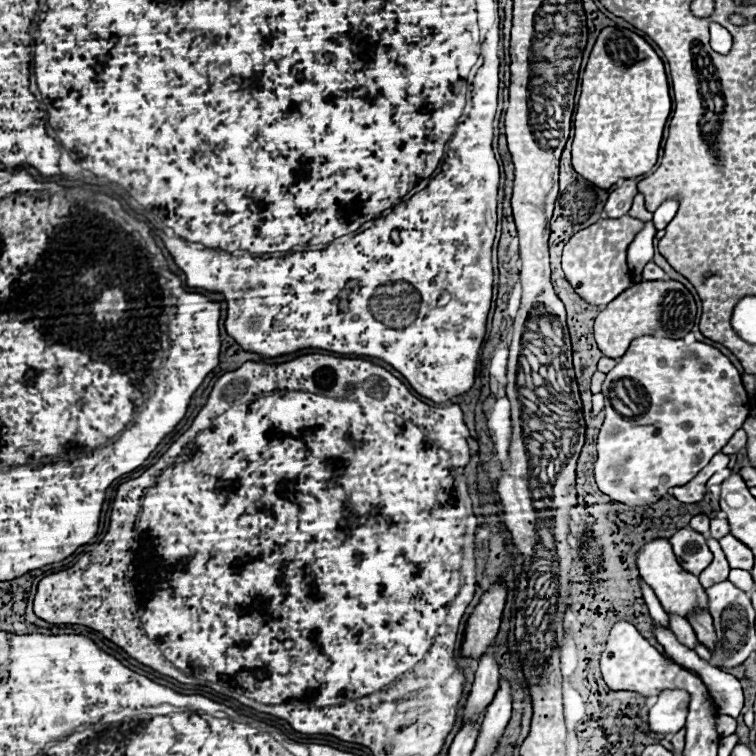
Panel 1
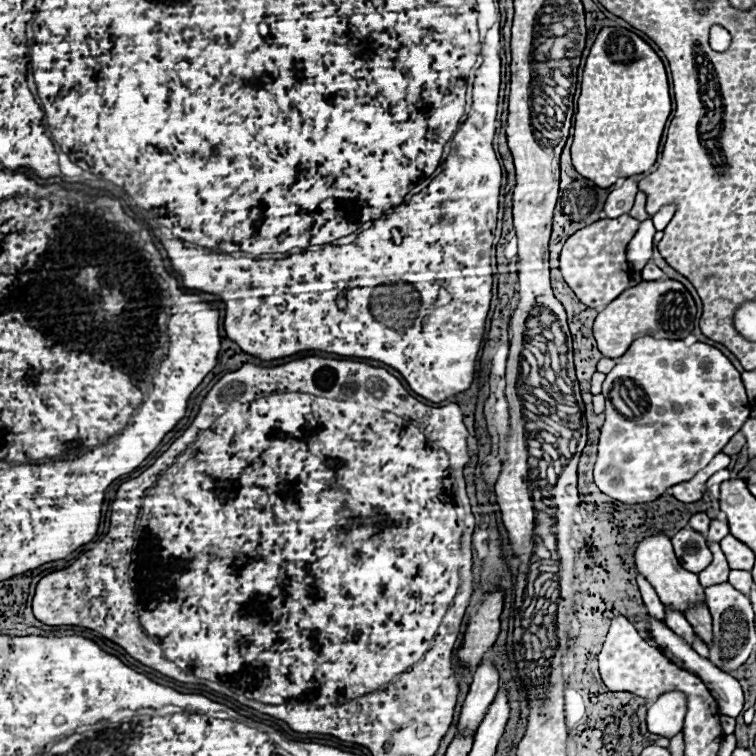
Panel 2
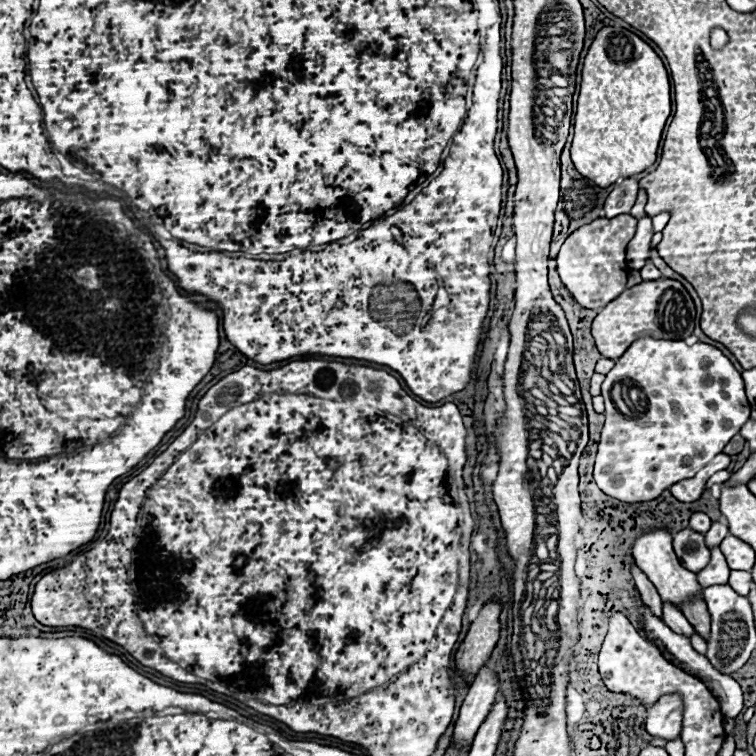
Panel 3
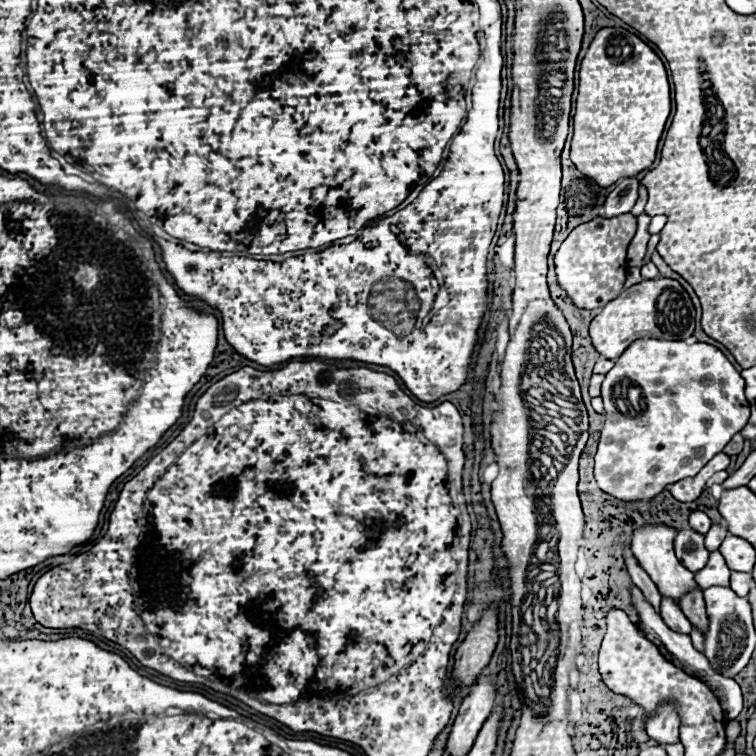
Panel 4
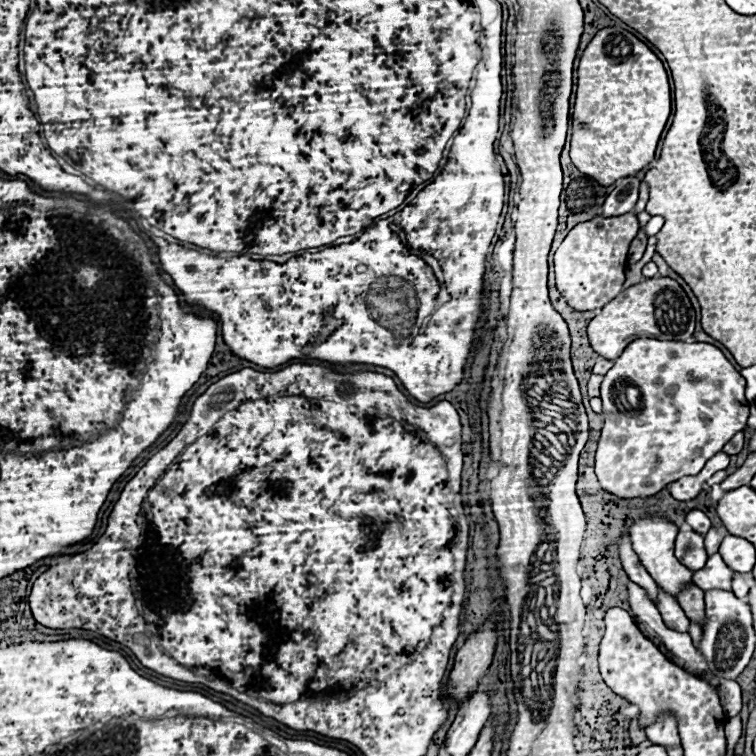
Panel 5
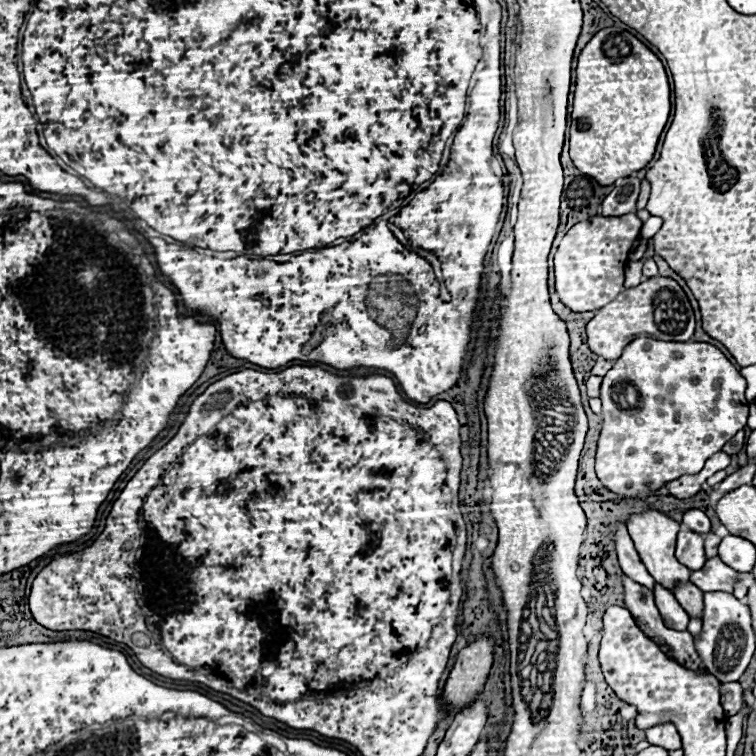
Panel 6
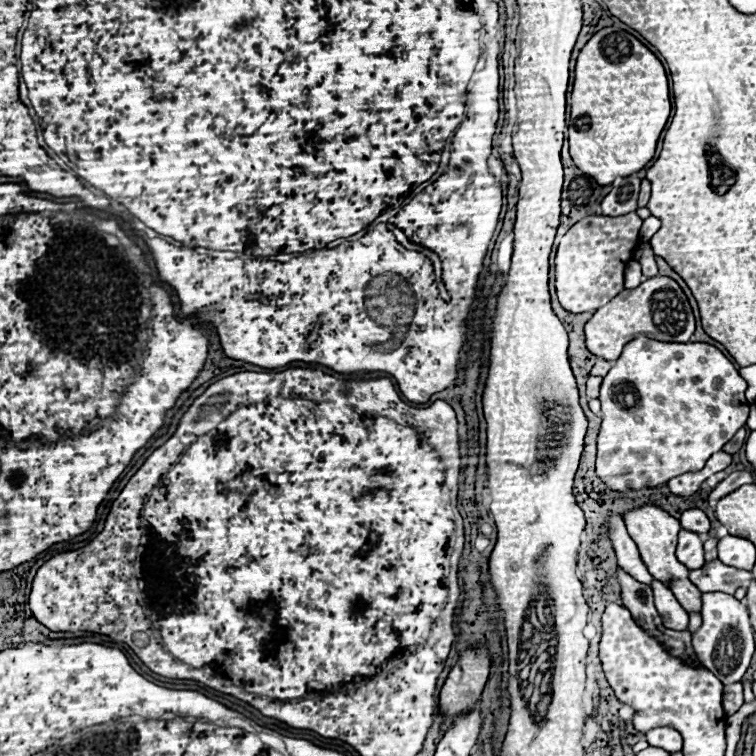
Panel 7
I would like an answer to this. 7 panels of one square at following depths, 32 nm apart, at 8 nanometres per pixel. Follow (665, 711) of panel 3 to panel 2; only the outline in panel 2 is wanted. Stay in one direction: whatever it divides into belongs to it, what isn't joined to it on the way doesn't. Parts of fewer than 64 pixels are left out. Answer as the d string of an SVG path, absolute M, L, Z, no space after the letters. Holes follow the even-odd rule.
M666 692L648 708L648 730L662 738L672 738L682 732L686 714L686 696L682 692Z

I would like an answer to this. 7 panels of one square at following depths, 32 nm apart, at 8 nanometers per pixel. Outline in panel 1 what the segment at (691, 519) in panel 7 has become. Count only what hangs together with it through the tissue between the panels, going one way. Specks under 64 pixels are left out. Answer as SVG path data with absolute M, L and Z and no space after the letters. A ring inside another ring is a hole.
M698 514L690 520L690 528L694 528L696 532L702 532L702 534L708 534L708 526L710 526L710 518L706 514Z

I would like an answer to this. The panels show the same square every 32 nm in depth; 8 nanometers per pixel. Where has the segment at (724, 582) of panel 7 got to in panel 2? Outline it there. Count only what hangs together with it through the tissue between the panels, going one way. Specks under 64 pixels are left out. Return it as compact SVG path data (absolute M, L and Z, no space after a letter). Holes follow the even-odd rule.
M710 544L710 550L712 550L712 554L714 554L714 560L710 562L710 566L706 566L706 568L698 574L700 584L702 584L704 588L708 588L710 584L728 582L728 572L730 572L728 562L726 562L720 546L718 546L718 544Z

